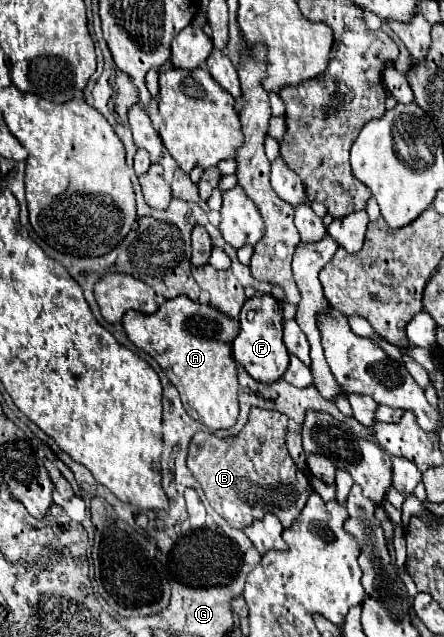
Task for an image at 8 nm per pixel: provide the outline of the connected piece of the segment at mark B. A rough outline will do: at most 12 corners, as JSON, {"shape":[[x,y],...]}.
{"shape":[[252,408],[228,438],[196,432],[188,470],[234,528],[284,528],[312,488],[288,418]]}

